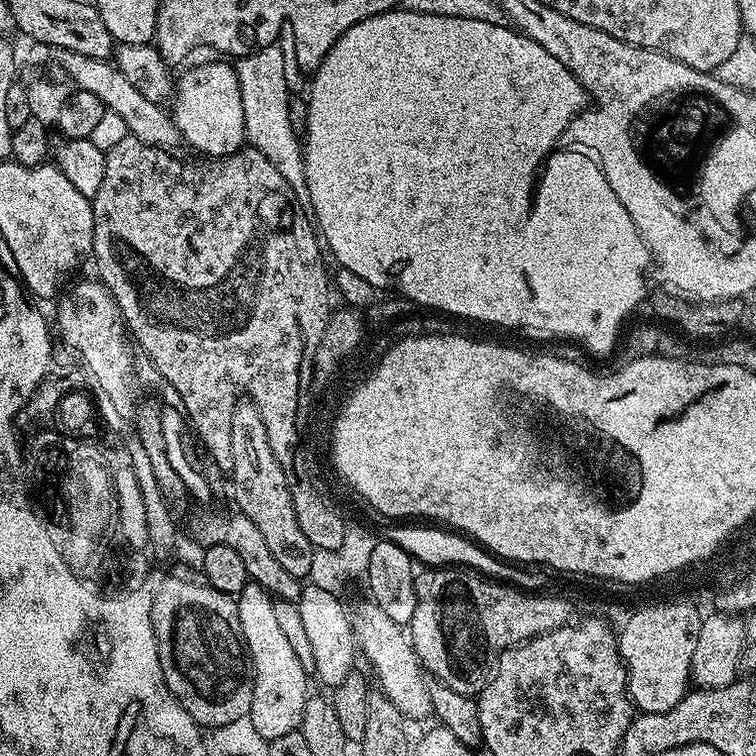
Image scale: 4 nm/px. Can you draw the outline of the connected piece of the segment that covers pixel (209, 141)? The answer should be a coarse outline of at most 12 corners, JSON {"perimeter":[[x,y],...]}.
{"perimeter":[[220,58],[179,73],[170,115],[205,157],[246,140],[242,92]]}

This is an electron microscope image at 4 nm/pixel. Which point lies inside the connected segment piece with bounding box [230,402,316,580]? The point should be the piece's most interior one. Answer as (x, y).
(259, 485)

